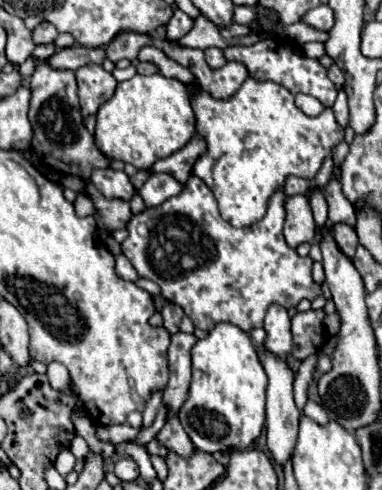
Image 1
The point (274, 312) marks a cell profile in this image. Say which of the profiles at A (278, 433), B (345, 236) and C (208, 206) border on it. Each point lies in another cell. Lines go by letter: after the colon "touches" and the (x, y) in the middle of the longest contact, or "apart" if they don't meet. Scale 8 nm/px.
A: touches (273, 353)
B: apart
C: touches (268, 308)

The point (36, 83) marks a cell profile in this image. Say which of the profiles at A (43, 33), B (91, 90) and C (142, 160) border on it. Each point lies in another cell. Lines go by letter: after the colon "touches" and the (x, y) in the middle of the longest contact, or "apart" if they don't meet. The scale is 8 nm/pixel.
A: apart
B: touches (78, 96)
C: touches (99, 148)

